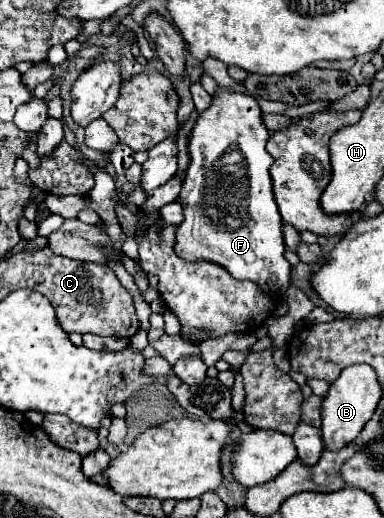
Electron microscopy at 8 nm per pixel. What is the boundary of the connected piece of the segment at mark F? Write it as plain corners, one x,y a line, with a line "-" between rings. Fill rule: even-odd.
217,86
213,94
211,106
199,114
191,140
189,140
189,168
183,180
183,188
179,194
179,202
183,204
185,220
177,228
177,254
185,260
211,260
229,270
229,274
237,280
251,280
259,284
265,292
281,298
289,288
289,270
283,240
283,222
277,210
277,202
273,202
273,184
269,182
269,166
273,166
273,158
265,150
269,140
269,130
263,124
263,114
257,100
249,94
233,92
229,88

